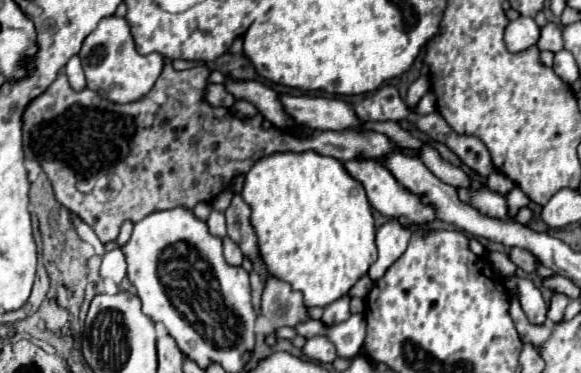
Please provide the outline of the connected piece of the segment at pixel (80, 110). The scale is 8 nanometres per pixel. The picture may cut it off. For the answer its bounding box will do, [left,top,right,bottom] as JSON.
[22,64,420,244]

